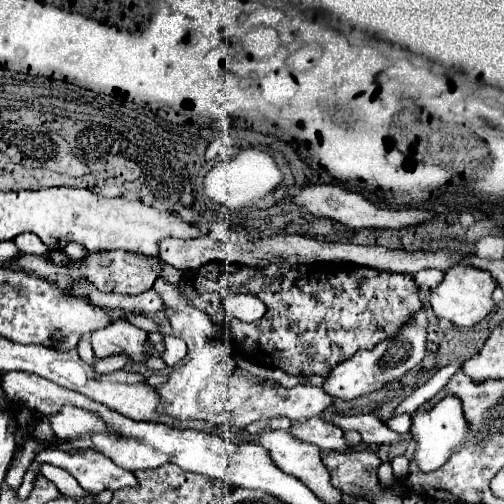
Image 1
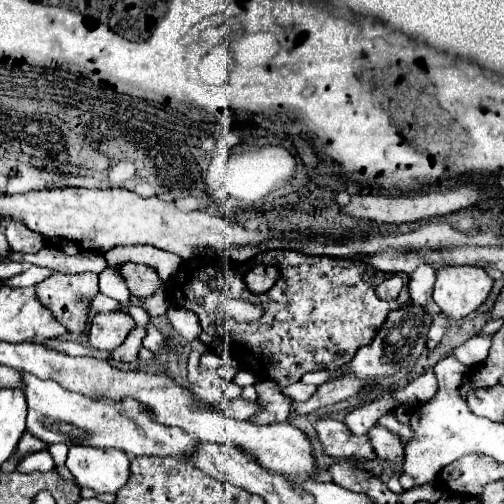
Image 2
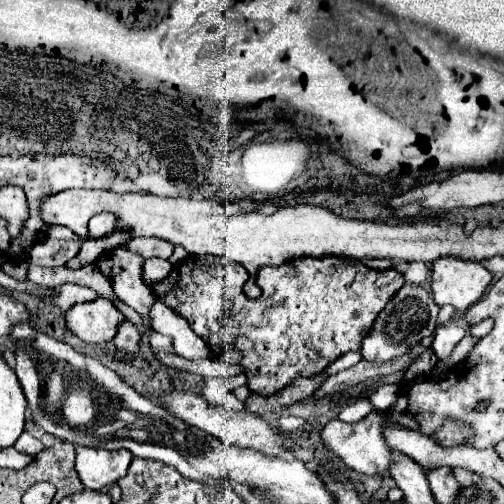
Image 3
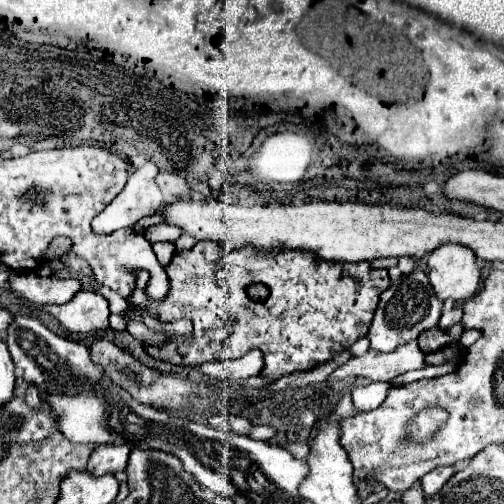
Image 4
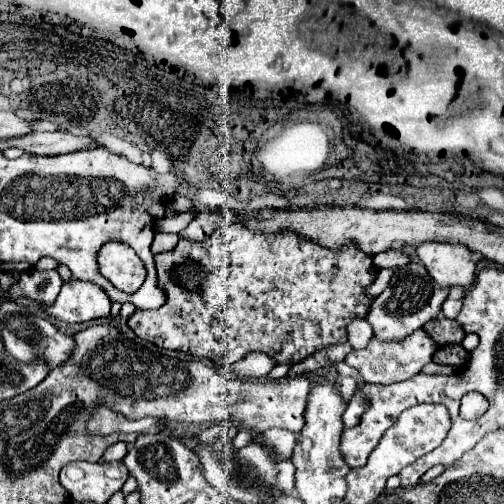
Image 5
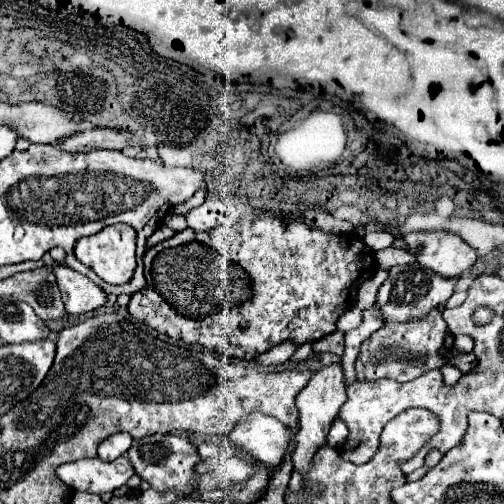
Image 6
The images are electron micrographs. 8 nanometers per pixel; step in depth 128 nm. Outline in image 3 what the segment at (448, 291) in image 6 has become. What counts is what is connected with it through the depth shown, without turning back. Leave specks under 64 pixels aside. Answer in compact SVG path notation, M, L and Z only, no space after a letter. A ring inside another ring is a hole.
M406 282L394 294L394 298L386 304L386 308L378 314L372 330L362 340L362 348L360 348L362 358L386 362L386 360L392 360L392 358L408 352L408 348L420 344L422 338L434 334L436 316L438 316L438 304L432 300L432 294L422 286L414 286L414 284Z

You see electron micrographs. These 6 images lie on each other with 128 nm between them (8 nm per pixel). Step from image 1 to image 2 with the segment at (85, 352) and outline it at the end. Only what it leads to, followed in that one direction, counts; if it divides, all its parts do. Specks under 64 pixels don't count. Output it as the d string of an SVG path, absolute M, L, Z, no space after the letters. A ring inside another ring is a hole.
M52 274L34 288L40 304L44 304L56 320L70 332L80 334L90 312L84 300L98 292L98 274Z

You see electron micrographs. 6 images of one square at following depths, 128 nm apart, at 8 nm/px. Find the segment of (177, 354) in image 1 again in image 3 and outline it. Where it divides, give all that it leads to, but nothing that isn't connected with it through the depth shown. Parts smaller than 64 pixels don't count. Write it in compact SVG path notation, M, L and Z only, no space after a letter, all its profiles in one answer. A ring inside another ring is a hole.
M126 246L106 250L96 260L98 270L110 280L114 294L132 306L144 320L148 320L148 308L156 300L152 290L142 282L144 258Z

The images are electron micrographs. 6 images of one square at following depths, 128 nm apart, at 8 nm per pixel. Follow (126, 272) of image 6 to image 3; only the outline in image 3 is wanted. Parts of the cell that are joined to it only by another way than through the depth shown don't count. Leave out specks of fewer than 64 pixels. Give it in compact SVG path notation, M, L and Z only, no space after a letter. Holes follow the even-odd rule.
M190 256L176 264L166 280L154 282L152 292L160 302L188 320L190 328L208 344L214 358L228 360L230 352L234 352L236 340L236 364L246 370L248 388L258 394L278 392L284 388L284 384L288 384L288 380L294 380L296 376L314 376L316 372L324 372L340 354L358 350L378 312L404 284L402 274L396 270L372 270L358 260L342 262L340 258L330 256L324 260L306 256L304 260L290 260L284 266L260 268L258 286L262 288L262 296L258 300L246 298L242 290L246 280L248 272L238 262L220 256Z

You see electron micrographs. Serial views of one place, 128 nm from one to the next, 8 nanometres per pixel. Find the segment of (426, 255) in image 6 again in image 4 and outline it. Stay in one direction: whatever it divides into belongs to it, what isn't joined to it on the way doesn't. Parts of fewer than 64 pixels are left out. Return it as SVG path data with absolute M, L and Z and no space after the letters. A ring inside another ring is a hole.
M442 244L428 254L428 278L440 300L466 300L476 294L480 268L476 254L460 244Z

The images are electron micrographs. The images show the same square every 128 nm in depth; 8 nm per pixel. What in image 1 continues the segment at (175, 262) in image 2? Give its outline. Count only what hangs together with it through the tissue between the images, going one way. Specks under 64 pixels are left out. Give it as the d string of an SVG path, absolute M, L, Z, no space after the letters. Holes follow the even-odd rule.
M160 278L160 280L156 282L154 290L160 292L166 308L176 308L176 310L184 310L184 308L186 308L186 302L184 302L182 294L178 292L178 288L172 286L172 284L168 284L164 278Z

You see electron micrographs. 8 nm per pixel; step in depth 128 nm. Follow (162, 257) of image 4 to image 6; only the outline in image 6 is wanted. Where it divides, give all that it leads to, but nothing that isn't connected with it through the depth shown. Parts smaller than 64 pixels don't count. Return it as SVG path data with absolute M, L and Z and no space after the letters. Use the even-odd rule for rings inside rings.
M160 226L160 228L148 238L148 246L154 246L154 244L166 240L166 238L172 238L172 236L174 236L174 230L172 230L172 228L168 228L168 226Z

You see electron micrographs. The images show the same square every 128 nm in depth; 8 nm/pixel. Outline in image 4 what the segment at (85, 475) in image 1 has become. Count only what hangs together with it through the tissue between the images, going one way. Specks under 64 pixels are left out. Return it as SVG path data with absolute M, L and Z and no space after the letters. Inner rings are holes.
M112 444L112 446L98 446L96 452L88 460L88 472L94 476L102 476L102 472L120 472L126 468L130 444Z

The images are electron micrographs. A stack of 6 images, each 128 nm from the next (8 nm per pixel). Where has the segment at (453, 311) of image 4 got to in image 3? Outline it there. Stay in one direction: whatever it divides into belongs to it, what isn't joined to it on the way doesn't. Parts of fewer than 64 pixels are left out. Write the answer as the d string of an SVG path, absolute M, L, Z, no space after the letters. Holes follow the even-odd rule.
M450 318L444 324L438 324L436 334L434 334L434 342L432 342L432 350L436 352L436 356L440 360L448 358L450 352L454 350L454 346L466 336L466 328L462 326L462 322L458 318Z

